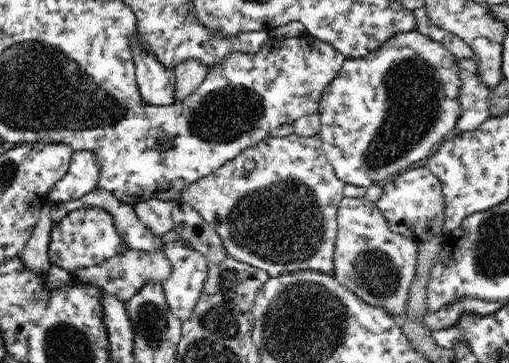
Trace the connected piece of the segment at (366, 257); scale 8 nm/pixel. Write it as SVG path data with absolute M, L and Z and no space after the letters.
M345 196L339 204L336 220L338 230L333 276L364 302L383 308L390 316L402 316L406 312L408 288L416 272L419 242L407 235L396 234L377 204L365 196Z

